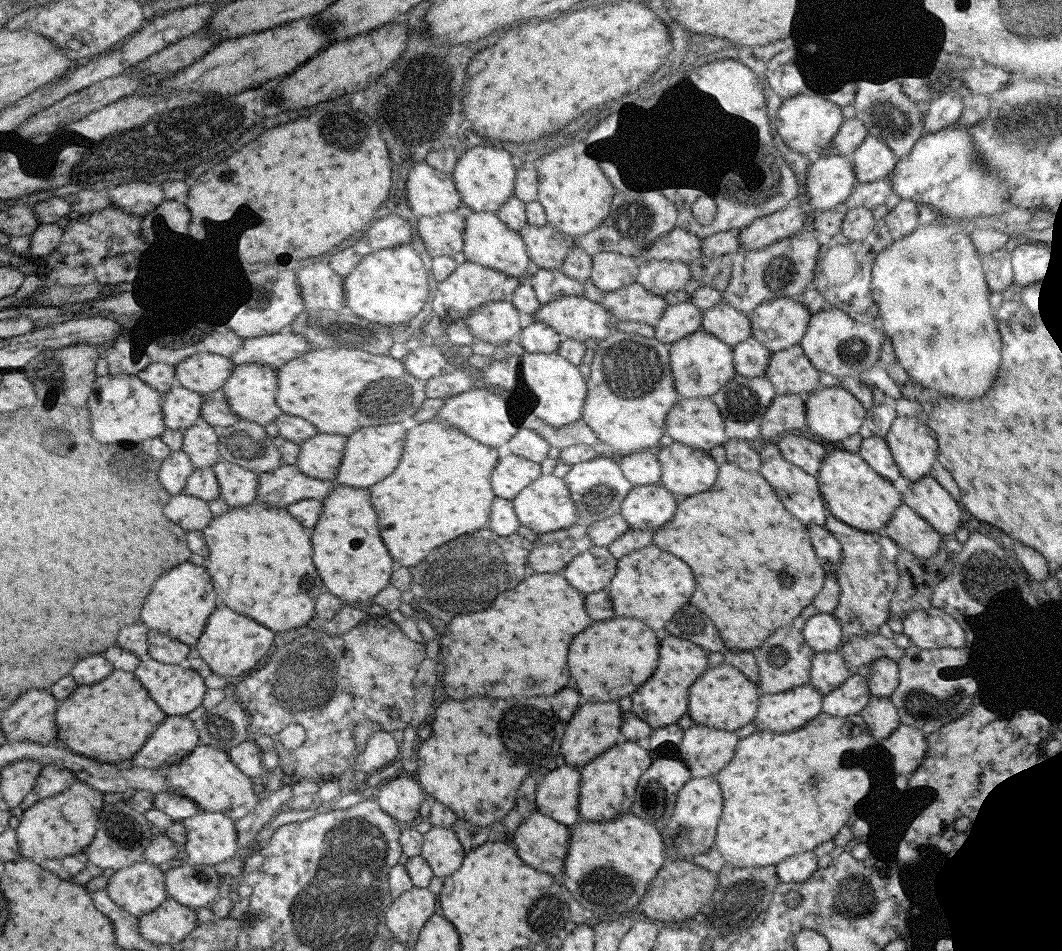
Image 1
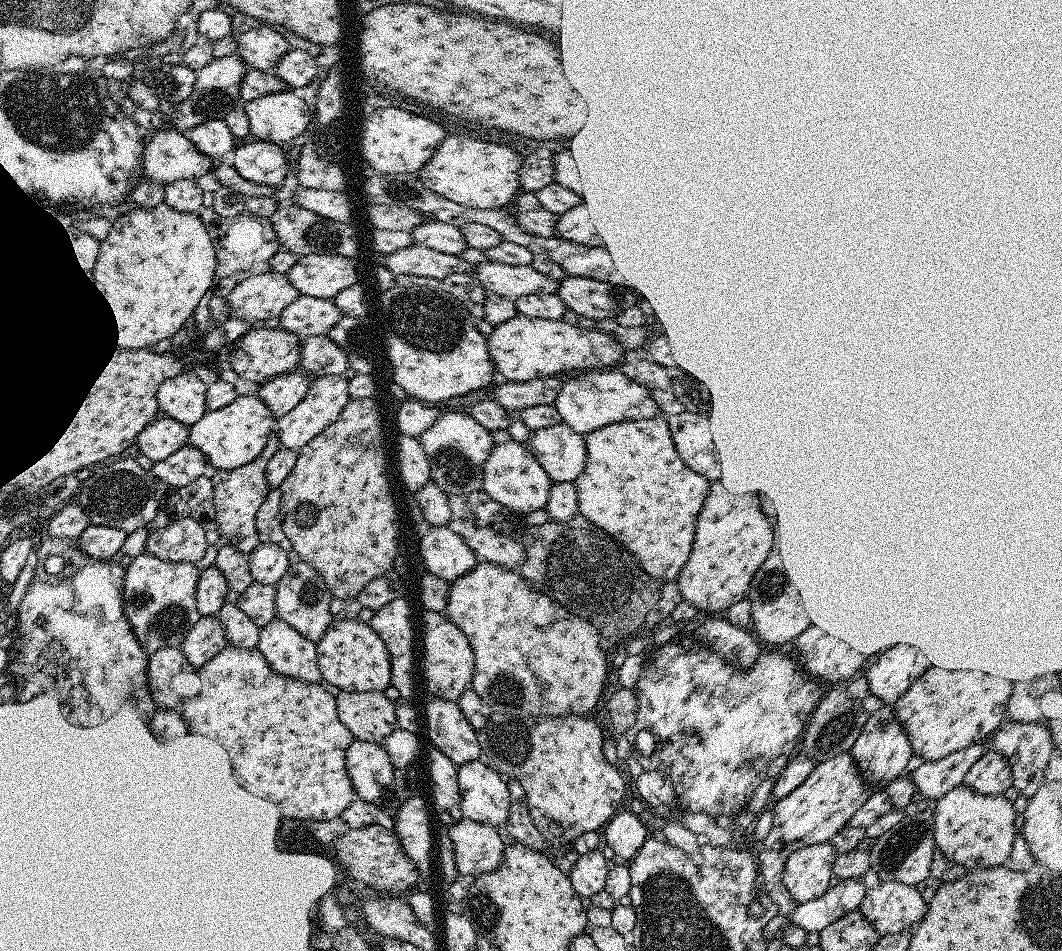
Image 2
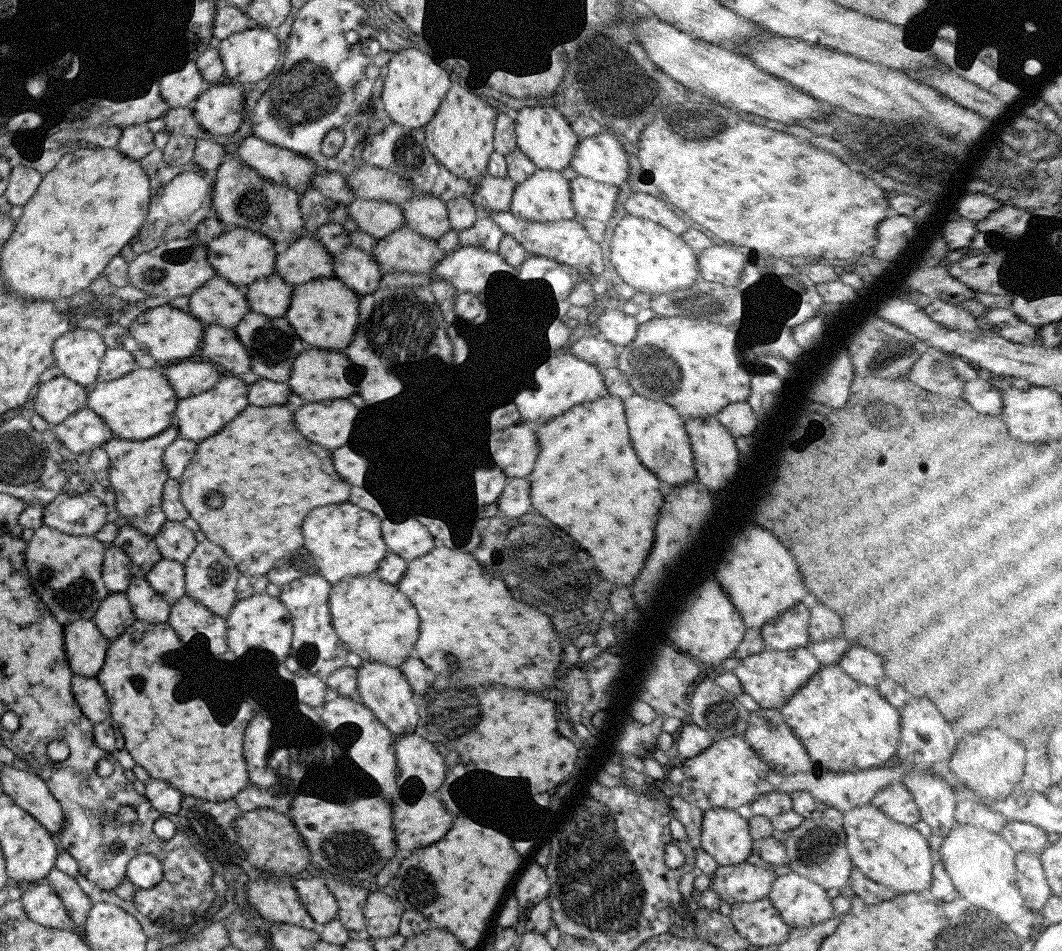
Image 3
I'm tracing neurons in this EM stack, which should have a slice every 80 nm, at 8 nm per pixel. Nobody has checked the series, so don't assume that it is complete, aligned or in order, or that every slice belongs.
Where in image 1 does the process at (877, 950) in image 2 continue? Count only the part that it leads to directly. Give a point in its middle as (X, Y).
(128, 932)

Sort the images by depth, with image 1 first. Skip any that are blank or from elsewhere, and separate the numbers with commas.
1, 3, 2

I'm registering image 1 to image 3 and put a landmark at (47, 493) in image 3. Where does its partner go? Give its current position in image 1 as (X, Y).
(960, 612)

